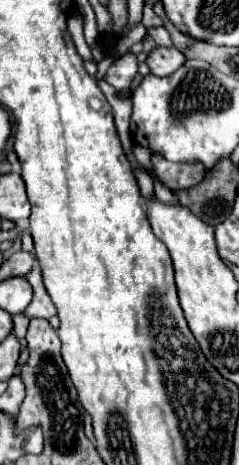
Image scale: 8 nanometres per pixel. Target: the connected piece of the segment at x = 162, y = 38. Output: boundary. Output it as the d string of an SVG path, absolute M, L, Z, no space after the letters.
M149 27L147 33L155 39L157 45L161 45L161 47L173 47L171 37L167 35L167 29L163 29L163 27Z

